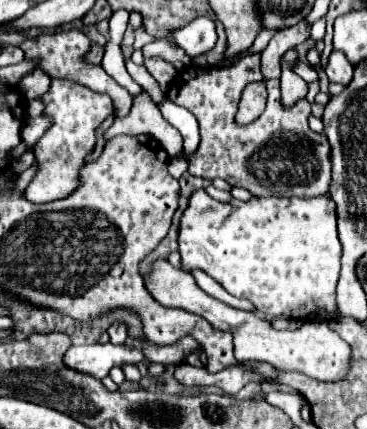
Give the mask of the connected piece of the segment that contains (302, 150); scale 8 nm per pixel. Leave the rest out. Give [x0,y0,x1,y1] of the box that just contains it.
[166,54,332,198]

